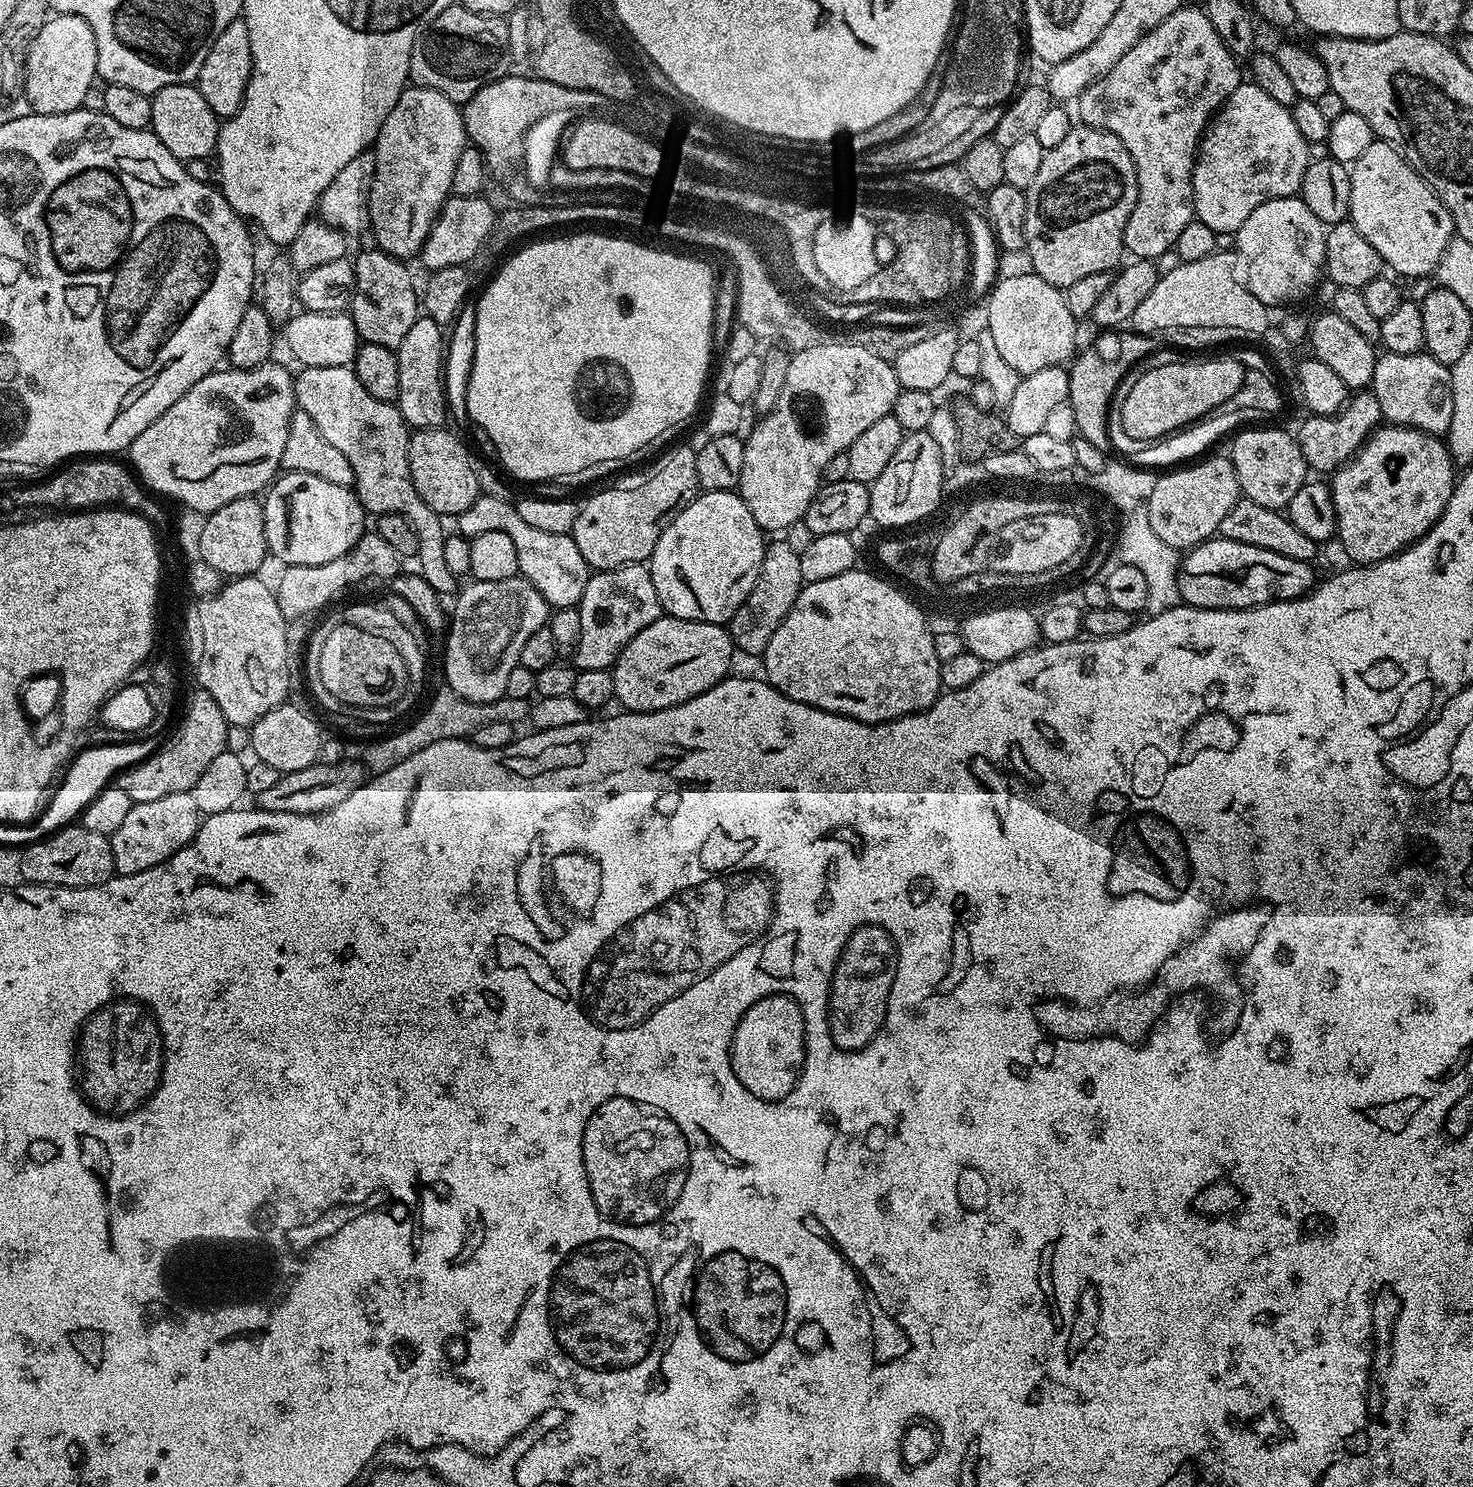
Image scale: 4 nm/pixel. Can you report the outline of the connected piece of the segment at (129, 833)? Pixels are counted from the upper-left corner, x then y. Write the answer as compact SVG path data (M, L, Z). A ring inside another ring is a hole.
M175 792L157 798L155 802L133 804L130 814L122 821L122 826L114 830L110 837L114 854L115 875L129 876L142 870L164 864L178 850L182 850L196 836L200 828L202 814L194 803L191 792Z

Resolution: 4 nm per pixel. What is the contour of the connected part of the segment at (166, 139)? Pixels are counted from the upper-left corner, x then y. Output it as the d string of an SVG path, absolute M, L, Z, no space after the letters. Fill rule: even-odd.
M195 83L175 84L158 90L152 96L152 122L150 130L160 139L162 146L170 150L181 162L204 160L216 151L216 139L221 121L210 110L206 98L202 98Z

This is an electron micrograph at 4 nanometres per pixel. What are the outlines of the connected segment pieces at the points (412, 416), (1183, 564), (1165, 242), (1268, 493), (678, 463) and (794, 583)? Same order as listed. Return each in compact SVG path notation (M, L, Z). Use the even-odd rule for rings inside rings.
M420 314L414 326L410 326L406 338L402 338L399 348L395 349L400 391L398 407L409 429L442 428L449 419L444 388L445 347L446 332L442 325Z
M1213 538L1187 549L1180 561L1178 590L1181 601L1190 608L1257 608L1259 604L1273 604L1276 600L1297 600L1312 591L1318 580L1312 567L1309 561L1286 558L1282 554L1274 554L1274 550L1246 546L1246 542Z
M1185 6L1174 10L1174 14L1170 14L1170 18L1166 18L1164 22L1158 26L1154 26L1154 30L1150 30L1145 34L1137 44L1130 50L1126 50L1126 54L1122 54L1122 58L1118 58L1118 62L1114 62L1114 66L1110 66L1110 70L1102 78L1098 78L1090 87L1086 89L1079 98L1078 107L1080 107L1080 116L1085 125L1090 128L1101 128L1110 134L1114 134L1126 146L1126 150L1130 150L1130 156L1134 158L1134 166L1138 174L1138 198L1134 210L1130 214L1130 218L1126 222L1126 230L1124 231L1124 246L1131 255L1138 260L1159 261L1159 256L1164 256L1173 251L1176 247L1176 239L1178 234L1182 234L1183 228L1194 219L1194 209L1192 206L1192 175L1194 174L1194 166L1196 165L1196 153L1200 146L1200 138L1204 134L1205 128L1208 127L1213 116L1220 111L1220 107L1230 98L1230 94L1234 94L1234 90L1242 83L1240 76L1241 61L1230 50L1226 50L1226 42L1222 42L1222 38L1218 38L1218 30L1214 30L1214 26L1210 22L1210 18L1205 14L1203 7Z
M1248 426L1237 431L1230 440L1230 459L1238 474L1238 486L1243 499L1258 502L1258 506L1284 510L1290 498L1294 498L1294 494L1298 494L1298 490L1302 490L1309 479L1310 469L1306 458L1302 458L1300 441L1293 433L1291 436L1280 428L1266 427Z
M680 444L662 453L660 461L649 466L645 480L629 488L604 488L579 505L570 533L578 546L578 554L586 558L592 570L651 561L654 546L658 546L658 538L662 538L662 530L690 506L700 491L696 448Z
M776 538L773 540L776 541L773 544L771 541L764 549L760 573L746 602L742 602L742 606L738 606L738 610L732 615L730 621L733 645L739 651L741 648L748 656L759 657L766 650L770 638L774 638L774 630L778 630L778 626L782 626L786 614L790 614L790 610L798 598L800 589L805 585L802 578L800 553L788 545L787 539Z

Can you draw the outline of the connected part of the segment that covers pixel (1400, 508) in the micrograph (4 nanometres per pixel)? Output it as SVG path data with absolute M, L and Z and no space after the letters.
M1401 424L1377 427L1364 441L1363 448L1347 464L1337 468L1330 480L1336 536L1345 554L1352 559L1349 561L1356 566L1376 564L1379 560L1389 560L1414 541L1421 540L1446 510L1446 502L1450 502L1457 479L1452 454L1441 437L1431 436L1417 428L1404 428Z

